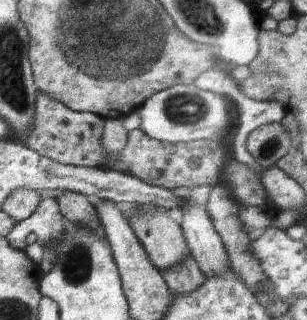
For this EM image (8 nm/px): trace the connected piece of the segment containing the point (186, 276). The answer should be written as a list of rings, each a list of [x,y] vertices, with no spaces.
[[[191,255],[182,264],[165,270],[163,278],[172,295],[176,296],[191,294],[205,282],[205,275]]]

